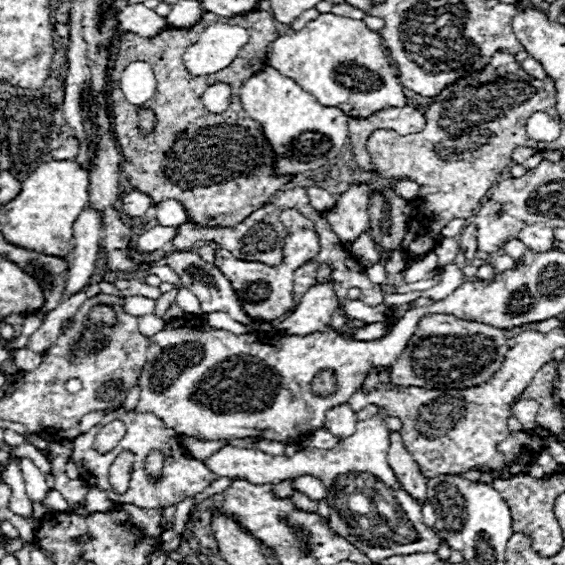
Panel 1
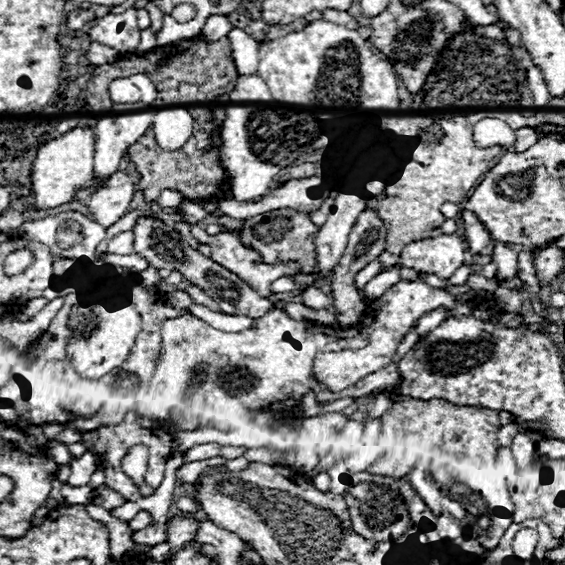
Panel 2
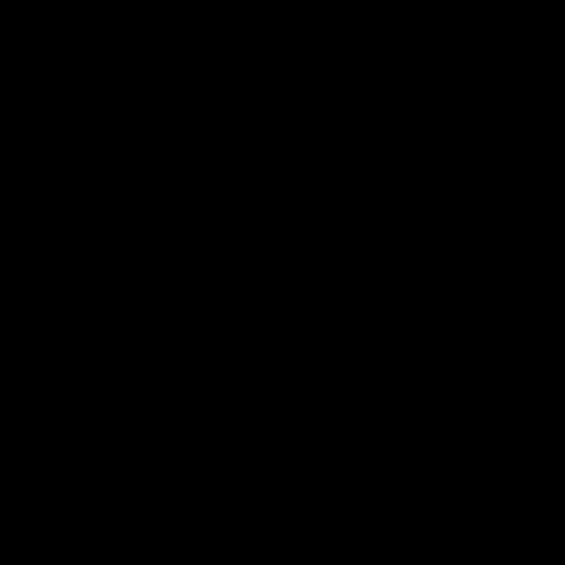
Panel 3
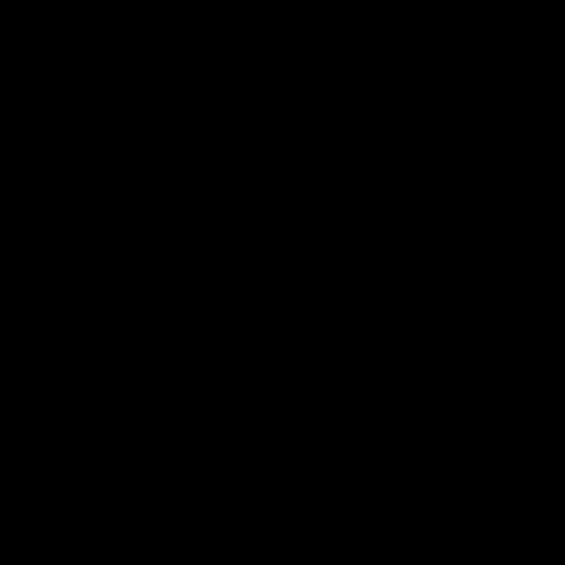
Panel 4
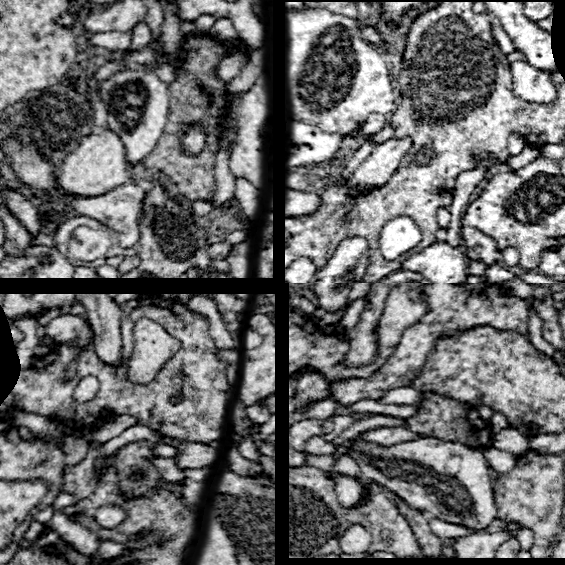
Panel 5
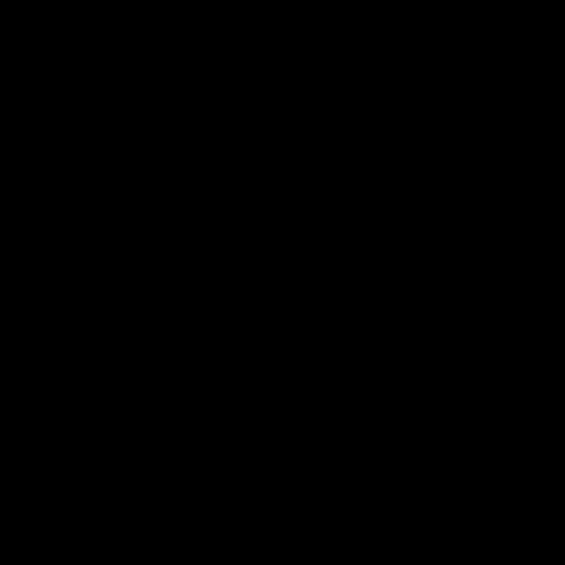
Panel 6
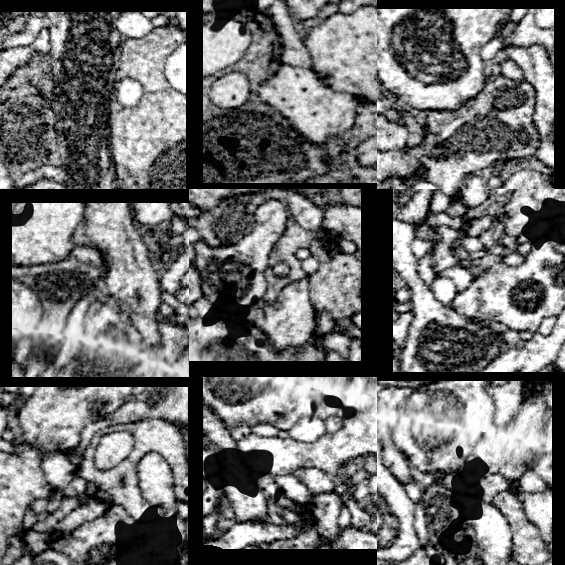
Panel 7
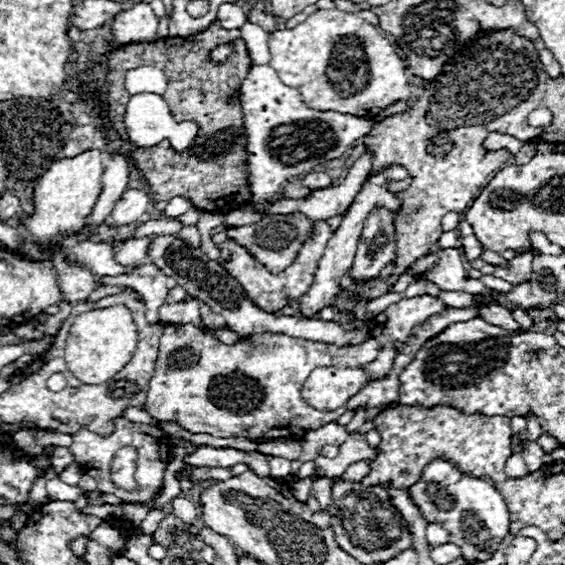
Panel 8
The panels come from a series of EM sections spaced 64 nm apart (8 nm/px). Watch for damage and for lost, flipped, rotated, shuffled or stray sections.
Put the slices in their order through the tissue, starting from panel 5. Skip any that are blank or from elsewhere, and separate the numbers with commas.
5, 2, 8, 1, 7

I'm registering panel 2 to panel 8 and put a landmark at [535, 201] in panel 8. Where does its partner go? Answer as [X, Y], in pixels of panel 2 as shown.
[537, 189]

